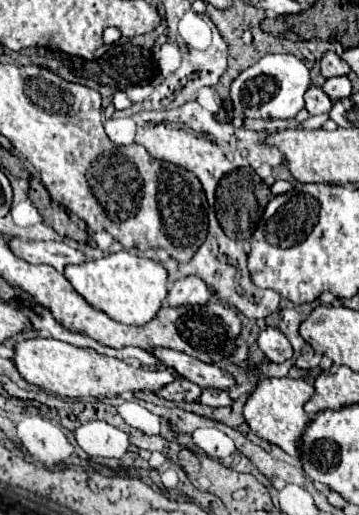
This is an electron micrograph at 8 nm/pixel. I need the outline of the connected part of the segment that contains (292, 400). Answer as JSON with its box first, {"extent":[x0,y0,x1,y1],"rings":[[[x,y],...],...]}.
{"extent":[244,378,314,458],"rings":[[[264,378],[260,380],[254,394],[248,398],[244,406],[246,422],[250,424],[252,432],[270,444],[280,446],[292,458],[300,458],[302,436],[310,424],[310,416],[304,410],[304,404],[312,398],[314,386],[308,380],[294,380],[294,378]]]}

